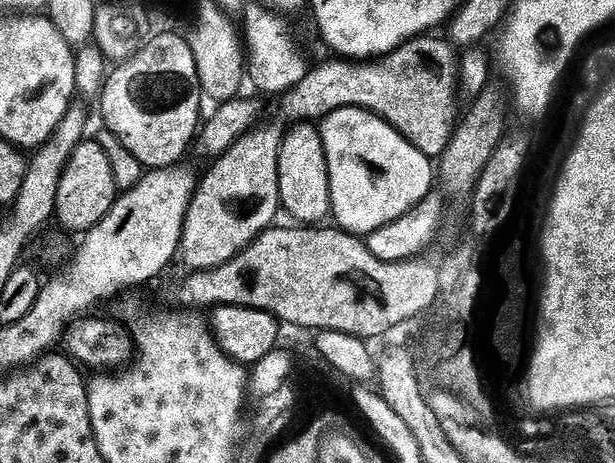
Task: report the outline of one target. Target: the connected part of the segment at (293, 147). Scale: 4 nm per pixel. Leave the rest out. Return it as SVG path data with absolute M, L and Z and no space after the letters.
M303 122L292 127L288 136L279 142L279 161L277 178L279 179L279 202L284 213L292 216L299 226L319 226L323 219L331 216L331 187L327 177L327 159L323 153L323 143L319 138L318 127Z

